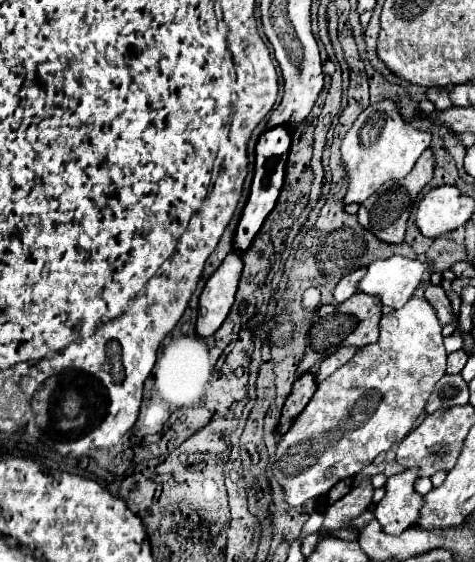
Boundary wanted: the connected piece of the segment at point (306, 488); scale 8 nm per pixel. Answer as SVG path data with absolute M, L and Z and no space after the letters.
M411 297L403 309L383 315L379 323L379 341L359 349L351 361L327 377L327 381L317 387L307 407L277 443L271 471L283 487L285 503L295 507L327 493L337 481L357 475L379 453L385 453L393 443L399 443L423 413L423 405L435 383L445 375L445 361L447 351L443 347L441 323L435 317L435 309L425 299Z

